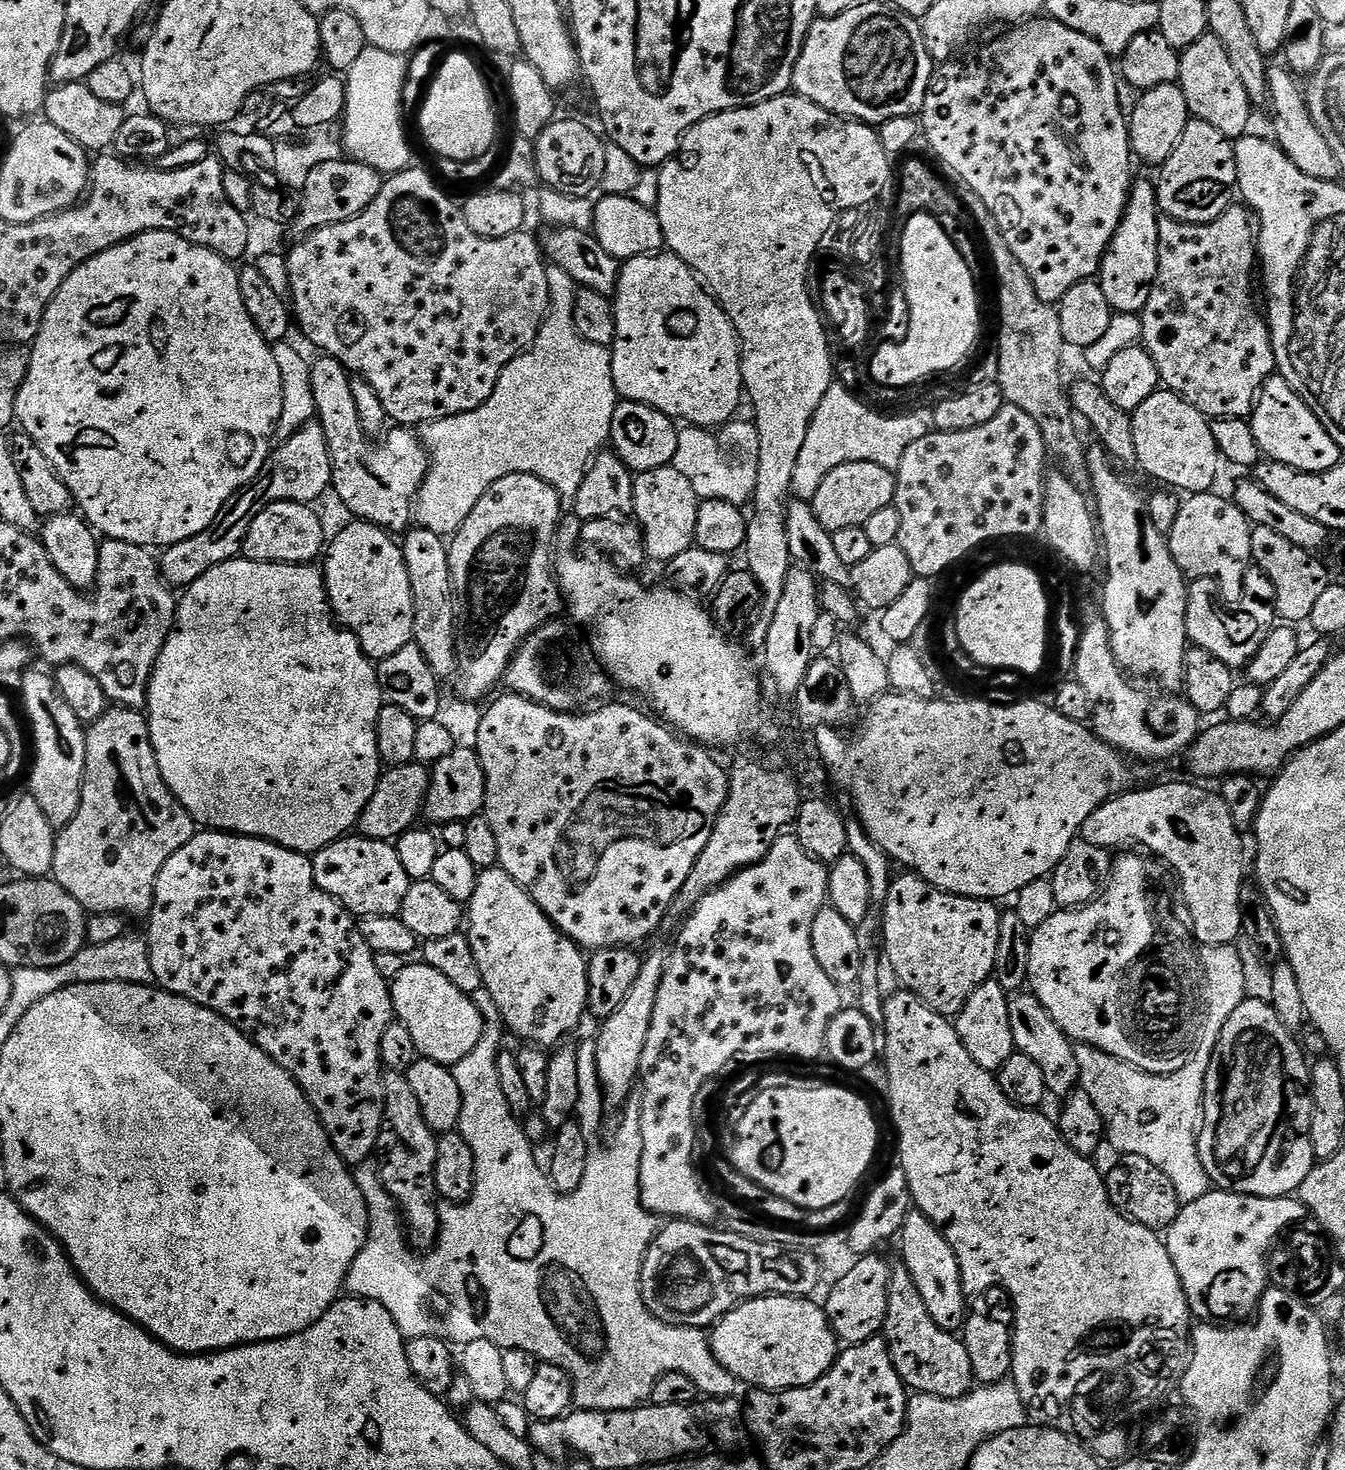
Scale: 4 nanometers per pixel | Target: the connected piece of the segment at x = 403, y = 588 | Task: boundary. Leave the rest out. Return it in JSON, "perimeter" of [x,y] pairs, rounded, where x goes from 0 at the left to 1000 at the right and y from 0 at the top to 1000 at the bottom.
{"perimeter":[[[261,355],[250,365],[246,365],[239,381],[241,401],[244,403],[244,410],[247,412],[249,421],[259,430],[262,430],[269,439],[271,446],[282,450],[295,445],[303,438],[307,437],[308,431],[308,404],[305,401],[305,390],[302,388],[300,374],[294,370],[291,364],[278,356]]]}

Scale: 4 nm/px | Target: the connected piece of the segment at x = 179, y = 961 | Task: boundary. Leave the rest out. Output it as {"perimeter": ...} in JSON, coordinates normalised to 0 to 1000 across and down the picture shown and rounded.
{"perimeter":[[[149,565],[135,578],[132,578],[120,589],[116,598],[116,605],[113,609],[113,620],[109,624],[110,634],[109,639],[112,646],[112,657],[114,657],[114,667],[123,675],[149,683],[158,688],[168,693],[178,701],[187,705],[187,708],[199,718],[210,728],[213,728],[222,736],[222,739],[231,750],[236,758],[248,782],[259,793],[273,792],[280,783],[280,778],[283,773],[283,767],[286,760],[286,733],[283,723],[283,710],[287,698],[292,696],[291,676],[289,667],[281,663],[278,658],[278,648],[269,638],[265,627],[242,605],[236,603],[233,597],[231,584],[227,580],[210,577],[200,571],[193,571],[191,569],[177,569],[174,566],[163,565]]]}

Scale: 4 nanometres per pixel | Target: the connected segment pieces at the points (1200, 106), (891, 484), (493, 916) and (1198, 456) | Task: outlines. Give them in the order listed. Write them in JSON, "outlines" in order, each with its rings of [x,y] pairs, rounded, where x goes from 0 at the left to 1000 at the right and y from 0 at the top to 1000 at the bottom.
{"outlines":[[[[900,23],[894,24],[888,31],[878,35],[876,56],[882,64],[883,76],[888,81],[900,83],[903,88],[909,88],[914,94],[921,94],[929,89],[932,72],[906,26]]],[[[629,314],[623,320],[617,320],[608,331],[603,344],[608,355],[614,358],[616,362],[626,361],[629,358],[642,359],[644,352],[648,352],[652,347],[664,345],[666,339],[666,322],[664,319],[653,317],[650,314]]],[[[361,590],[355,595],[352,608],[346,616],[346,636],[349,646],[352,646],[352,652],[355,654],[355,660],[358,660],[360,672],[364,679],[367,679],[367,684],[370,684],[372,693],[380,704],[381,702],[393,711],[410,714],[422,705],[419,705],[422,702],[430,698],[431,693],[437,688],[437,653],[435,648],[430,642],[412,631],[397,611],[394,611],[394,608],[391,608],[391,605],[388,605],[374,590]]],[[[860,265],[842,281],[843,306],[846,306],[846,318],[863,327],[863,330],[880,336],[897,335],[907,321],[909,311],[903,301],[899,284],[874,267]]]]}

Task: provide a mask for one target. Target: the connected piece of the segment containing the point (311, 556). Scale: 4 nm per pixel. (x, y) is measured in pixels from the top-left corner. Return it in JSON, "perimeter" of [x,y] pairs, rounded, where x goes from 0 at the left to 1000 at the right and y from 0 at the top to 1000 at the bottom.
{"perimeter":[[[210,340],[195,347],[195,350],[186,355],[186,361],[183,361],[181,380],[196,384],[232,384],[237,382],[242,373],[242,365],[241,367],[241,356],[233,346],[232,343]]]}

